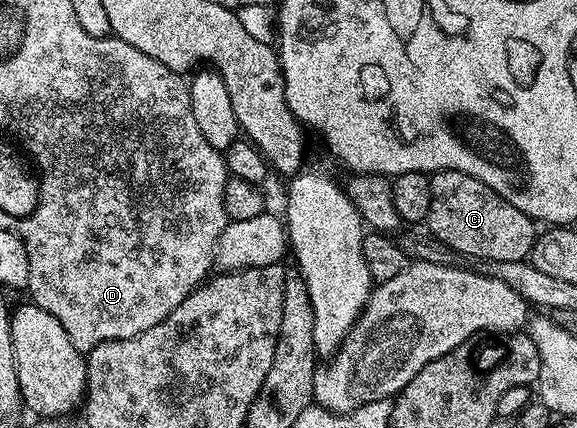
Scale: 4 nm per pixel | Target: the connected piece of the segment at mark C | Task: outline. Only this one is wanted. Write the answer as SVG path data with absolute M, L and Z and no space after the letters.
M457 170L436 172L431 176L431 201L425 228L442 244L447 244L457 254L463 252L470 258L517 262L531 255L537 235L537 224L521 214L517 206L509 206L485 182Z

